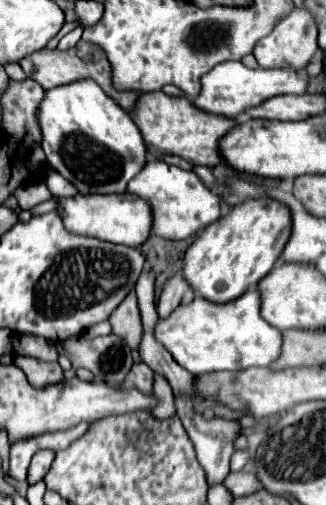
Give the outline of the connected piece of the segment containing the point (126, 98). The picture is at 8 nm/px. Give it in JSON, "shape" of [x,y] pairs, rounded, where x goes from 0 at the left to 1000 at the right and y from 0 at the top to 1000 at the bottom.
{"shape":[[[252,81],[252,89],[233,93],[233,101],[110,101],[86,113],[74,113],[74,121],[61,121],[61,133],[74,137],[74,145],[104,156],[110,164],[129,168],[135,180],[147,176],[166,176],[166,172],[184,172],[184,168],[215,168],[227,160],[245,160],[245,156],[288,156],[325,188],[337,188],[387,224],[411,224],[417,216],[417,204],[423,196],[442,188],[436,180],[362,180],[350,176],[350,164],[344,164],[344,133],[337,133],[337,121],[319,105],[319,97],[307,97],[301,89],[288,85],[270,85],[270,81]]]}

